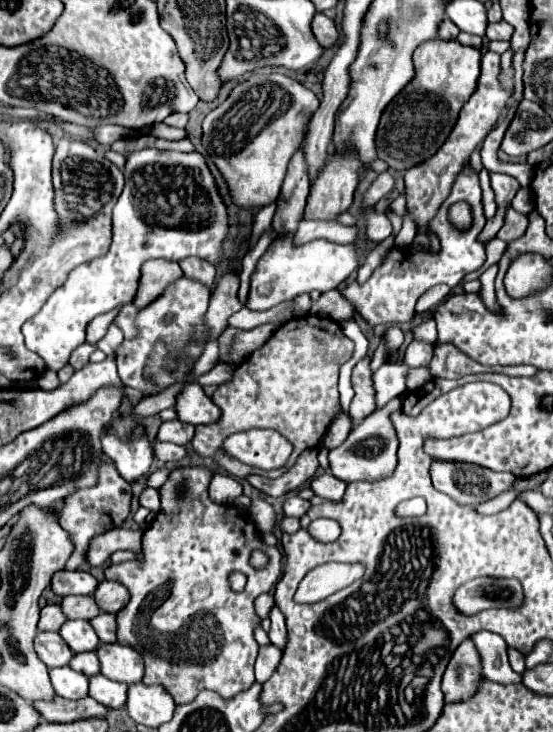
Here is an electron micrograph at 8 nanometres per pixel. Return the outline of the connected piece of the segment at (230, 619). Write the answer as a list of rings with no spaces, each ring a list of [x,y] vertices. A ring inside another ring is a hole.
[[[180,467],[172,471],[168,481],[160,487],[162,511],[150,529],[144,531],[144,561],[124,561],[106,569],[108,581],[118,581],[130,591],[130,603],[116,613],[118,641],[132,645],[144,657],[146,671],[142,683],[166,687],[176,703],[190,703],[202,689],[210,689],[224,699],[234,697],[242,689],[250,689],[258,655],[254,627],[260,623],[260,617],[254,613],[254,599],[270,591],[282,573],[280,549],[260,543],[250,515],[234,505],[210,501],[208,483],[212,475],[214,473],[206,467]],[[256,549],[268,555],[268,565],[262,569],[250,565],[250,555]],[[232,571],[242,571],[248,577],[242,593],[234,593],[228,585]]]

